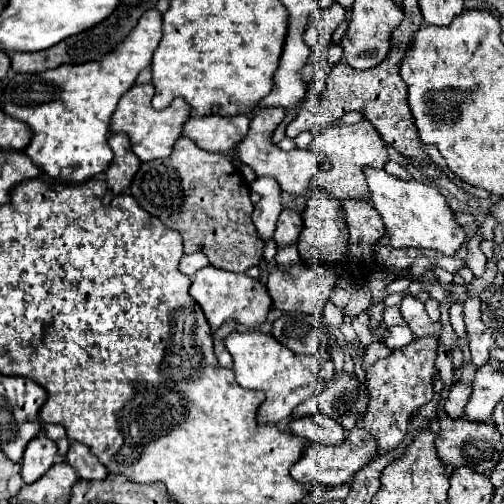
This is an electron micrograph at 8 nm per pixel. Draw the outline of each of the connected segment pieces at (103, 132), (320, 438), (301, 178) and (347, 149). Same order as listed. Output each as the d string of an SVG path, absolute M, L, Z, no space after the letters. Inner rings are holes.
M152 8L146 10L146 14L142 14L136 28L120 42L120 46L112 50L112 54L106 54L106 58L84 64L62 64L54 70L46 70L40 74L16 74L12 80L6 82L2 110L6 110L6 114L10 114L12 118L26 122L34 130L34 138L24 152L44 174L52 176L58 182L78 184L104 172L110 166L114 156L108 146L110 118L122 94L134 86L134 80L140 74L140 70L150 66L152 54L158 48L160 40L162 40L162 14L156 8Z
M312 414L306 418L292 418L290 420L290 430L296 436L306 438L308 442L316 444L340 444L344 440L344 428L338 426L332 418L326 418L322 414Z
M264 108L258 110L250 122L250 132L238 146L238 158L246 162L252 170L256 170L256 176L274 176L278 178L278 184L284 192L290 192L294 196L302 196L310 188L310 180L318 174L318 152L306 148L306 150L290 150L282 152L276 144L272 144L272 134L276 126L282 122L286 110L282 108Z
M362 120L358 124L328 124L322 132L314 136L312 148L318 150L322 156L326 156L332 162L332 168L326 172L320 172L316 176L316 184L322 186L328 194L336 198L362 198L366 200L370 196L370 188L364 178L364 168L384 168L388 158L386 146L382 138L378 136L376 128L368 122Z

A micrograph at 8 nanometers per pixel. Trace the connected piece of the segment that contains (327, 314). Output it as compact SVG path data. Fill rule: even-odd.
M328 302L326 308L324 308L324 318L326 318L328 324L332 324L332 326L340 326L344 316L342 316L342 310L338 310L332 302Z

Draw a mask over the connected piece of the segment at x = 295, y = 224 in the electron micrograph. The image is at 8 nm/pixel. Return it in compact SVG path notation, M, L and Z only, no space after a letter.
M284 208L282 214L278 216L278 224L276 224L276 232L274 232L274 240L278 246L286 246L298 240L302 232L302 216L296 210L288 210Z

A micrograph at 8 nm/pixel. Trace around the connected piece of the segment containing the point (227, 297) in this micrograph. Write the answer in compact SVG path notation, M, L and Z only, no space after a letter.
M206 266L206 268L198 270L198 274L194 276L192 286L190 286L190 296L204 310L212 330L220 328L222 322L228 320L228 318L232 318L232 320L236 320L244 326L258 328L266 320L266 316L272 308L272 298L268 294L266 286L260 280L254 280L246 274L220 270L220 268L214 268L214 266Z

